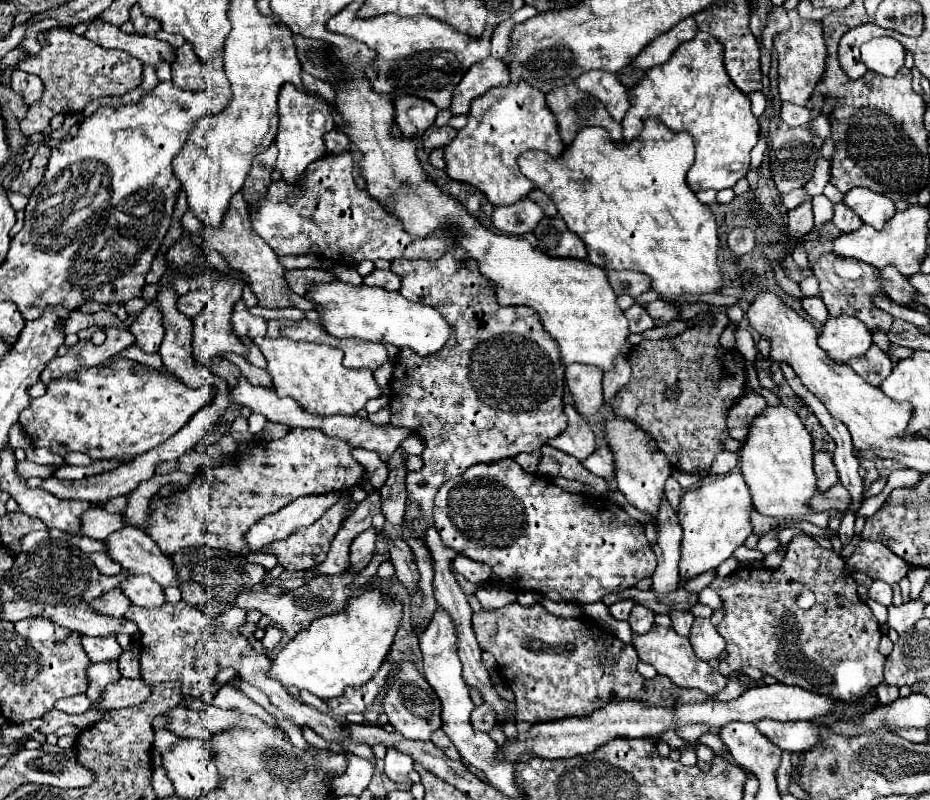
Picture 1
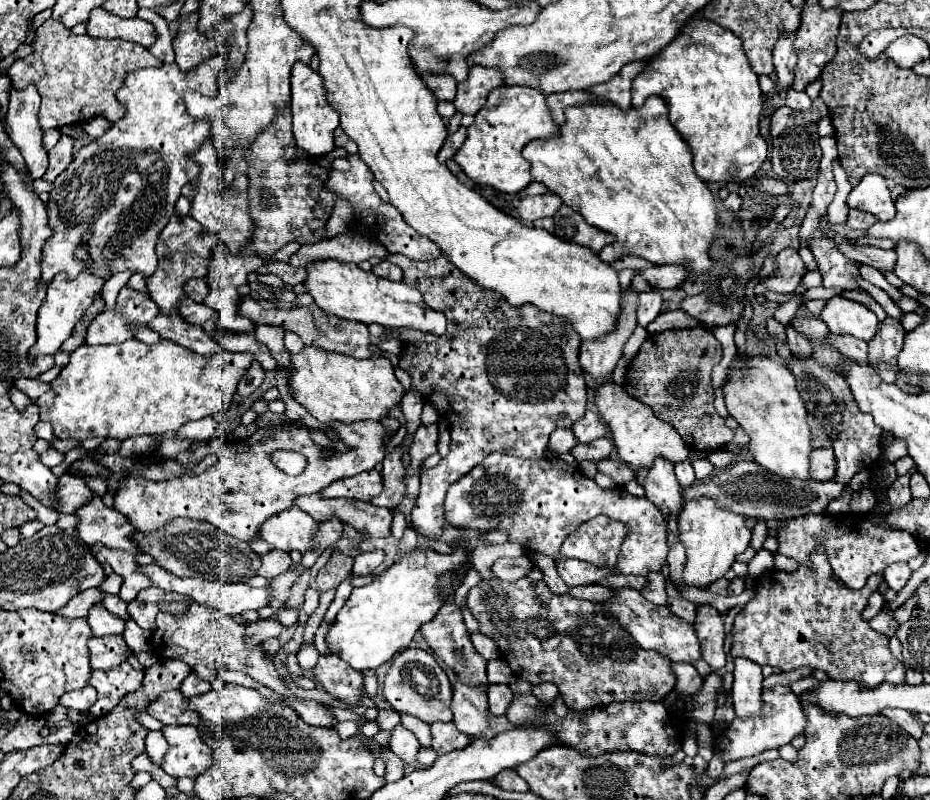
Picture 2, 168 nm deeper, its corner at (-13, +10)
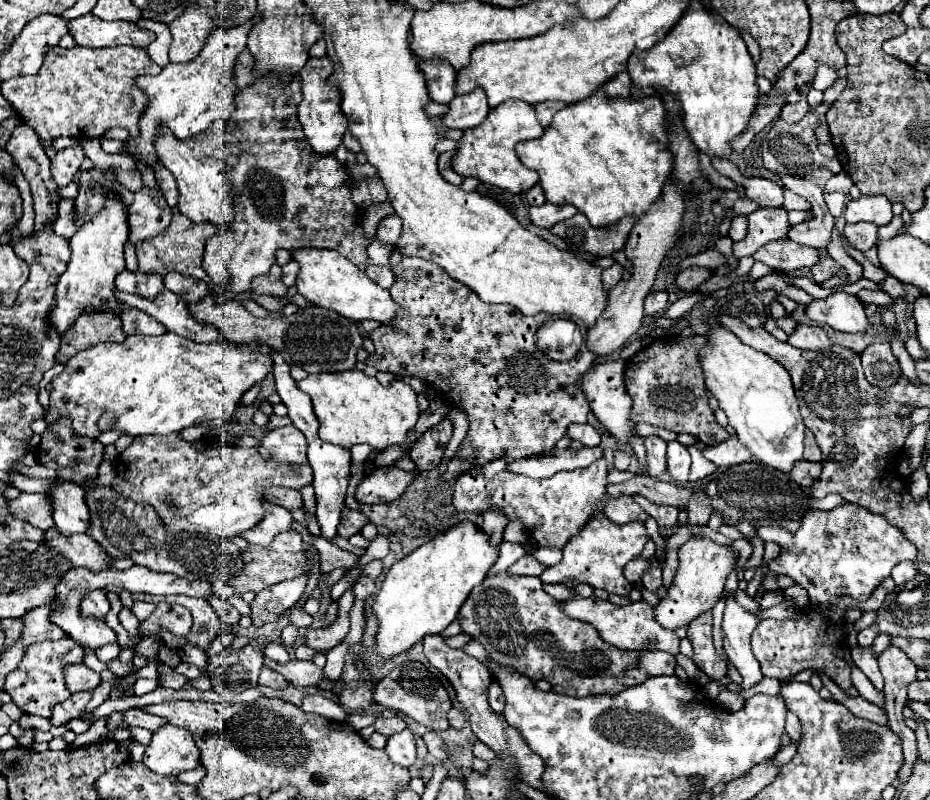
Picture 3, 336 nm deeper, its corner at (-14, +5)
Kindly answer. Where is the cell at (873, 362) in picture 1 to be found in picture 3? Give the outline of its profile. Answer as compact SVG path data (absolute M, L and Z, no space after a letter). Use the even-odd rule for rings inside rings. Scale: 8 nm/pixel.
M798 324L794 334L790 334L788 344L802 348L802 350L824 350L834 346L832 338L828 336L828 332L820 326L806 326L806 324Z

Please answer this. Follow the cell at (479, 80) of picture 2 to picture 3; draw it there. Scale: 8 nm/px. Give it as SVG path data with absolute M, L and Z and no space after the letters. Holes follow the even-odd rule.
M474 88L468 94L456 96L448 106L450 106L450 112L442 116L444 126L446 128L462 128L462 130L482 124L490 110L482 88Z

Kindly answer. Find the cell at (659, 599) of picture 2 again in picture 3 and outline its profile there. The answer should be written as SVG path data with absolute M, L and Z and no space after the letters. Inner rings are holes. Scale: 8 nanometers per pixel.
M652 556L652 566L644 572L642 584L644 584L644 588L650 590L650 592L656 592L658 588L662 588L662 568L660 568L656 556Z

